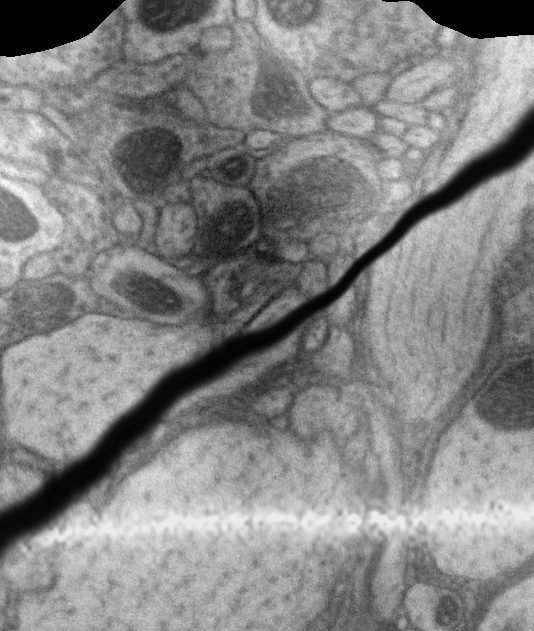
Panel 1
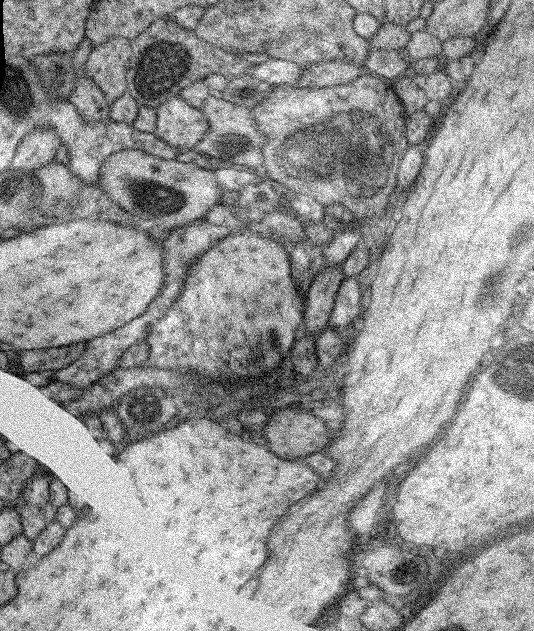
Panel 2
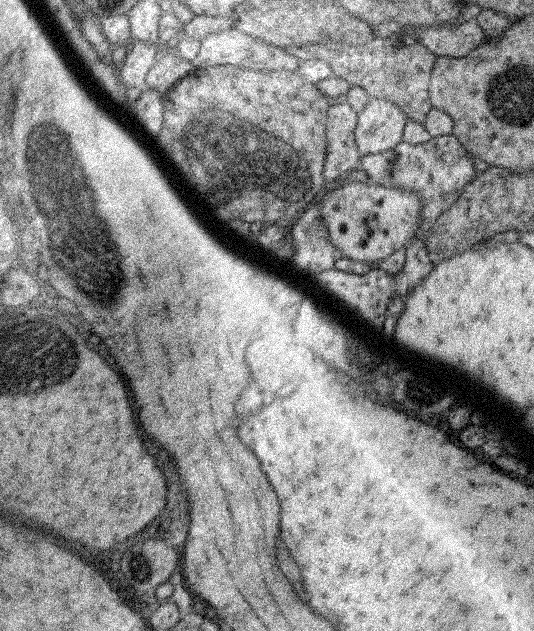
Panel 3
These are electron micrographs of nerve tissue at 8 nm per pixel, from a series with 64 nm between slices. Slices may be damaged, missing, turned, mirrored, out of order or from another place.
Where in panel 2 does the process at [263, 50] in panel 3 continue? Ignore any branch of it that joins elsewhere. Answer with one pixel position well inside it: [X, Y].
[335, 73]

